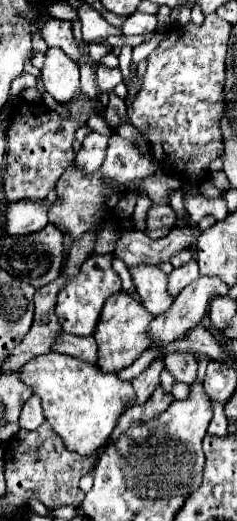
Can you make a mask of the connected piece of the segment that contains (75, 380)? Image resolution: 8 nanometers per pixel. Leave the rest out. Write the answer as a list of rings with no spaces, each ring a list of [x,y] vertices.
[[[47,352],[29,360],[21,368],[19,378],[41,398],[45,420],[61,436],[65,448],[85,456],[103,450],[109,434],[117,426],[125,402],[133,400],[131,382],[119,380],[117,374],[103,374],[83,360],[57,352]]]

